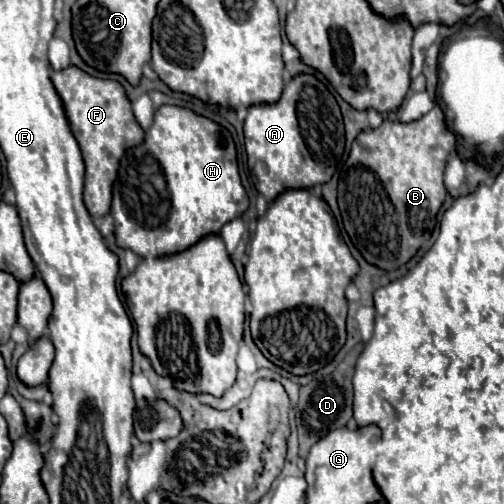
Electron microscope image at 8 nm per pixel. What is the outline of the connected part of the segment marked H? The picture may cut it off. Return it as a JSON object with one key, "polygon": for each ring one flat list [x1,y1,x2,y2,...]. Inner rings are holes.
{"polygon":[[162,106,140,146,128,150,114,182,112,218,116,242,140,258,172,256,188,250,248,210,240,182,236,148,228,130,178,106]]}

